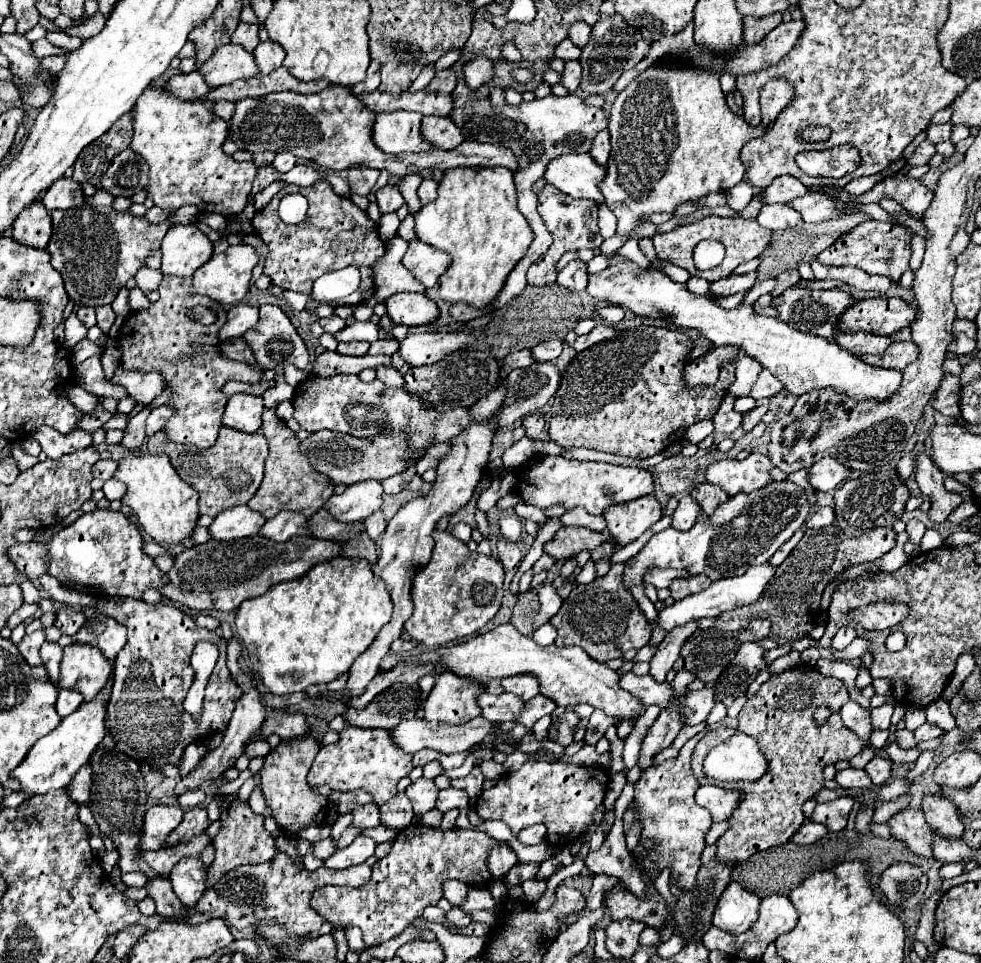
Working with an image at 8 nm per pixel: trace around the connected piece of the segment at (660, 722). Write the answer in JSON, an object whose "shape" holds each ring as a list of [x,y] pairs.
{"shape":[[[664,709],[654,725],[648,729],[640,753],[638,753],[638,767],[648,769],[654,765],[654,755],[658,755],[662,749],[670,747],[672,741],[676,739],[678,731],[682,729],[684,721],[678,717],[678,713],[672,713],[670,709]]]}

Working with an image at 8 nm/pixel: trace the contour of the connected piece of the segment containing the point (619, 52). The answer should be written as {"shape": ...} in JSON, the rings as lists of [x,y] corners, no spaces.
{"shape":[[[602,15],[598,23],[592,27],[590,41],[582,49],[582,55],[578,59],[582,65],[582,85],[580,85],[582,93],[584,95],[606,95],[624,71],[632,69],[636,63],[644,59],[648,49],[650,49],[650,41],[642,39],[642,35],[634,27],[624,23],[620,15],[610,15],[610,17]]]}

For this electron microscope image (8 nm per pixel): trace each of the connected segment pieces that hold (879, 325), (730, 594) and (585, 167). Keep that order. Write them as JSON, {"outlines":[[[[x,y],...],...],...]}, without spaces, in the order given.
{"outlines":[[[[886,297],[886,299],[864,299],[858,301],[856,305],[852,305],[838,323],[838,331],[868,331],[874,335],[892,335],[900,329],[906,329],[912,325],[912,321],[916,319],[916,307],[904,303],[900,297]]],[[[758,565],[758,567],[750,567],[744,575],[740,577],[730,577],[730,579],[720,579],[720,581],[714,581],[708,589],[696,593],[696,595],[690,595],[690,597],[684,597],[682,601],[676,601],[672,607],[664,607],[660,613],[658,613],[658,625],[664,629],[664,631],[670,631],[674,629],[676,625],[684,625],[692,619],[702,619],[702,617],[718,617],[722,615],[724,611],[732,611],[736,607],[742,607],[742,605],[750,605],[754,601],[758,601],[758,597],[762,595],[766,583],[774,577],[776,573],[776,567],[772,565]]],[[[572,153],[556,157],[554,161],[550,161],[544,173],[544,179],[566,195],[590,199],[598,205],[604,203],[602,191],[598,189],[604,177],[606,167],[598,165],[590,157],[590,153]]]]}

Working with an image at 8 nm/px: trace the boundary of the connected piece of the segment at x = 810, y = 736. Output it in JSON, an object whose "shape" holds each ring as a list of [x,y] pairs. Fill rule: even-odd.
{"shape":[[[798,665],[794,669],[788,669],[788,671],[782,671],[782,673],[776,673],[772,675],[766,683],[762,683],[762,687],[746,701],[746,705],[742,707],[742,711],[738,713],[738,731],[740,733],[746,733],[750,737],[754,737],[758,741],[758,747],[760,751],[764,753],[764,757],[768,759],[770,763],[770,769],[768,773],[756,781],[756,783],[720,783],[720,781],[710,781],[718,787],[724,787],[724,789],[736,789],[740,793],[740,801],[738,801],[738,807],[734,809],[734,813],[728,817],[728,831],[716,841],[716,859],[722,861],[722,863],[742,863],[746,861],[748,857],[752,857],[754,853],[758,851],[766,851],[770,847],[776,847],[776,845],[784,845],[798,829],[800,825],[804,823],[804,813],[802,813],[802,805],[806,799],[810,799],[816,791],[822,789],[822,783],[824,783],[824,777],[822,777],[822,769],[826,765],[834,765],[836,761],[840,759],[850,759],[854,757],[856,753],[862,751],[864,743],[850,731],[844,727],[840,715],[838,715],[838,709],[850,699],[848,695],[848,689],[846,685],[836,679],[836,677],[826,677],[826,675],[820,675],[814,667],[808,667],[808,665]],[[818,705],[828,705],[834,715],[826,721],[826,725],[818,727],[812,719],[814,711]]]}

